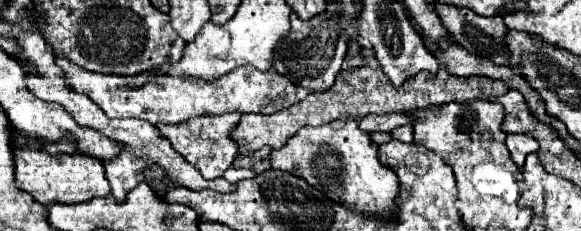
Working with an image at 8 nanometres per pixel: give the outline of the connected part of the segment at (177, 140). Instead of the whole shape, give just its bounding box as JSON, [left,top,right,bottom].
[156,113,242,179]

